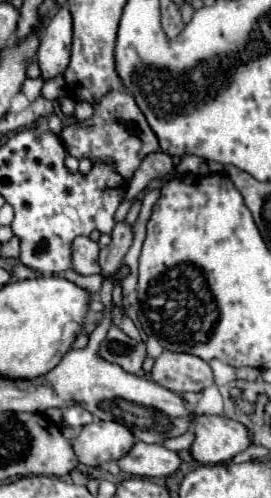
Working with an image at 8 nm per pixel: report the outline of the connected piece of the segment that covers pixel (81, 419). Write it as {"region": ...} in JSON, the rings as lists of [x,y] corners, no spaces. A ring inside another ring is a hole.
{"region":[[[73,404],[73,406],[69,406],[69,408],[65,408],[63,410],[63,426],[73,426],[73,428],[81,428],[81,426],[85,426],[85,424],[89,424],[93,420],[93,416],[85,410],[85,408],[81,408],[81,406],[77,406],[77,404]]]}

